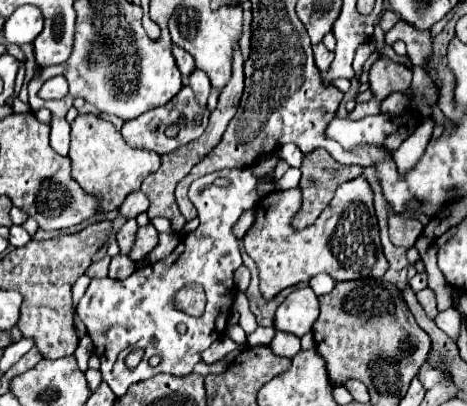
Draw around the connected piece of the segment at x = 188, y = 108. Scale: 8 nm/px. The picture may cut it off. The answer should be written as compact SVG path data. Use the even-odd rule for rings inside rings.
M185 85L185 87L177 93L177 97L173 97L167 105L157 107L157 109L153 109L153 111L147 111L147 113L139 115L137 119L125 121L125 125L123 125L123 129L121 129L121 135L123 135L123 139L127 141L127 145L131 145L131 147L135 147L135 149L151 149L151 151L157 151L159 155L171 153L171 151L175 151L175 149L181 147L181 145L177 145L177 137L171 139L171 137L165 135L165 127L167 127L167 125L173 125L181 115L187 117L187 125L185 125L185 127L181 129L181 133L179 133L179 139L181 139L181 143L185 145L185 143L197 139L197 137L205 131L207 117L209 117L207 109L205 109L205 107L199 107L199 105L195 103L195 97L193 97L193 91L191 91L189 85ZM197 115L203 117L199 125L195 125L195 117L197 117Z

